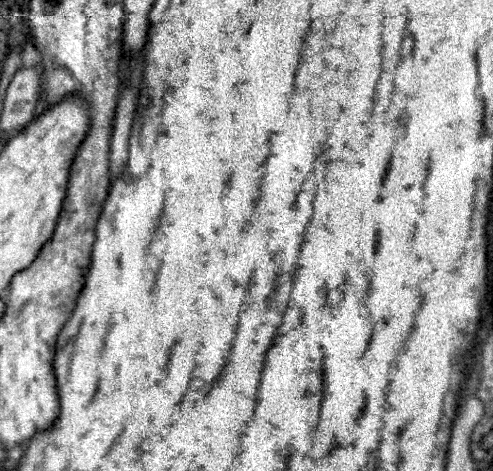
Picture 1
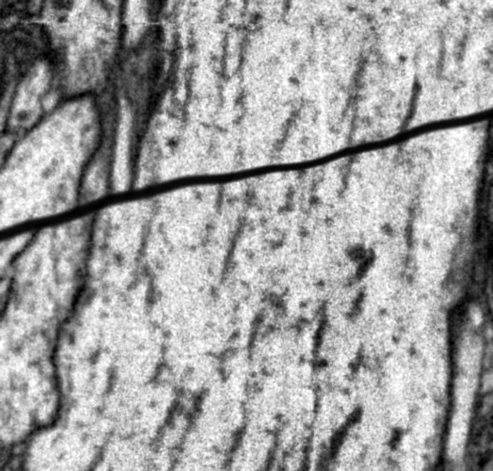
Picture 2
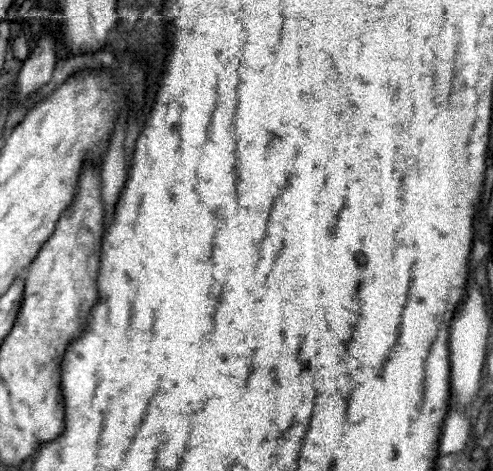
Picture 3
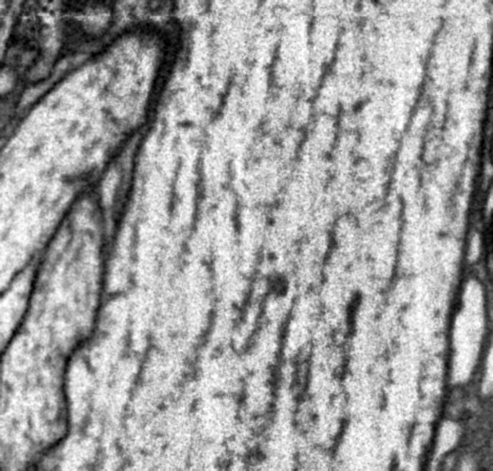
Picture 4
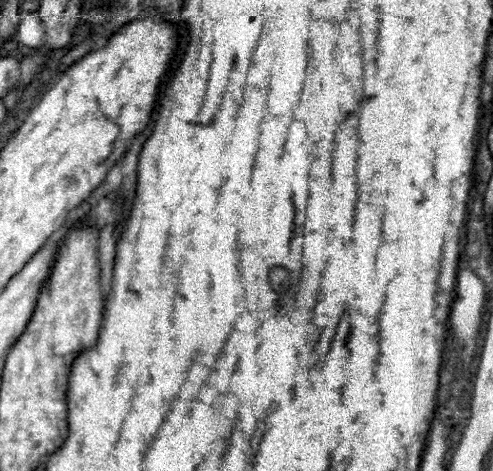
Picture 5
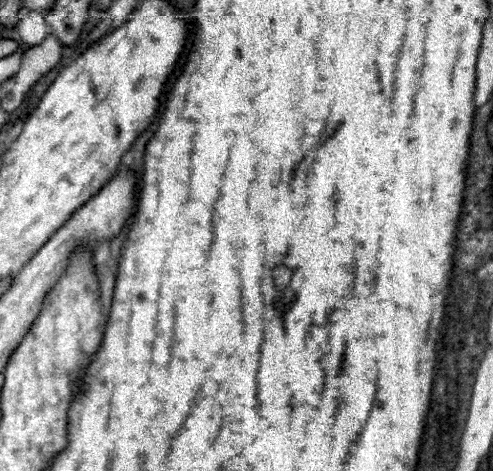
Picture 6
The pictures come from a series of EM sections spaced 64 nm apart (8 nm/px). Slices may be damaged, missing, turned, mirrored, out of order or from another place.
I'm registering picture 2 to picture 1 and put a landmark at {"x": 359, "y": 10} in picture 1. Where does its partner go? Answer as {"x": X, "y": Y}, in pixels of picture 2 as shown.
{"x": 362, "y": 19}

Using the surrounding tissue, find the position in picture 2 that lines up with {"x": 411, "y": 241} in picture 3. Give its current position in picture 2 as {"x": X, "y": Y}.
{"x": 408, "y": 230}

